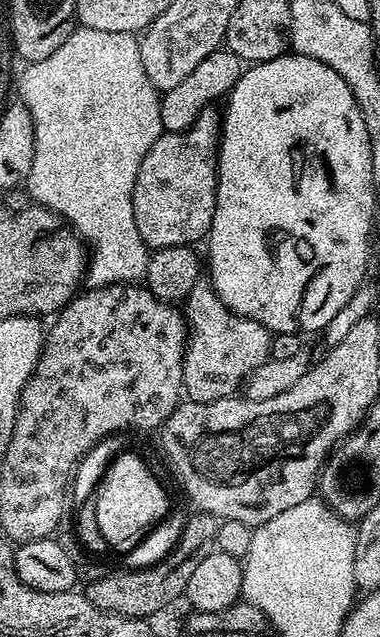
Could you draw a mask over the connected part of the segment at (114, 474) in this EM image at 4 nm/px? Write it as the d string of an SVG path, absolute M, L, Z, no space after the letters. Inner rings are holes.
M139 455L117 456L111 468L104 473L99 488L93 492L93 498L101 537L105 537L108 548L116 547L120 553L134 549L169 511L166 489L159 484L158 477L147 468L146 461Z

